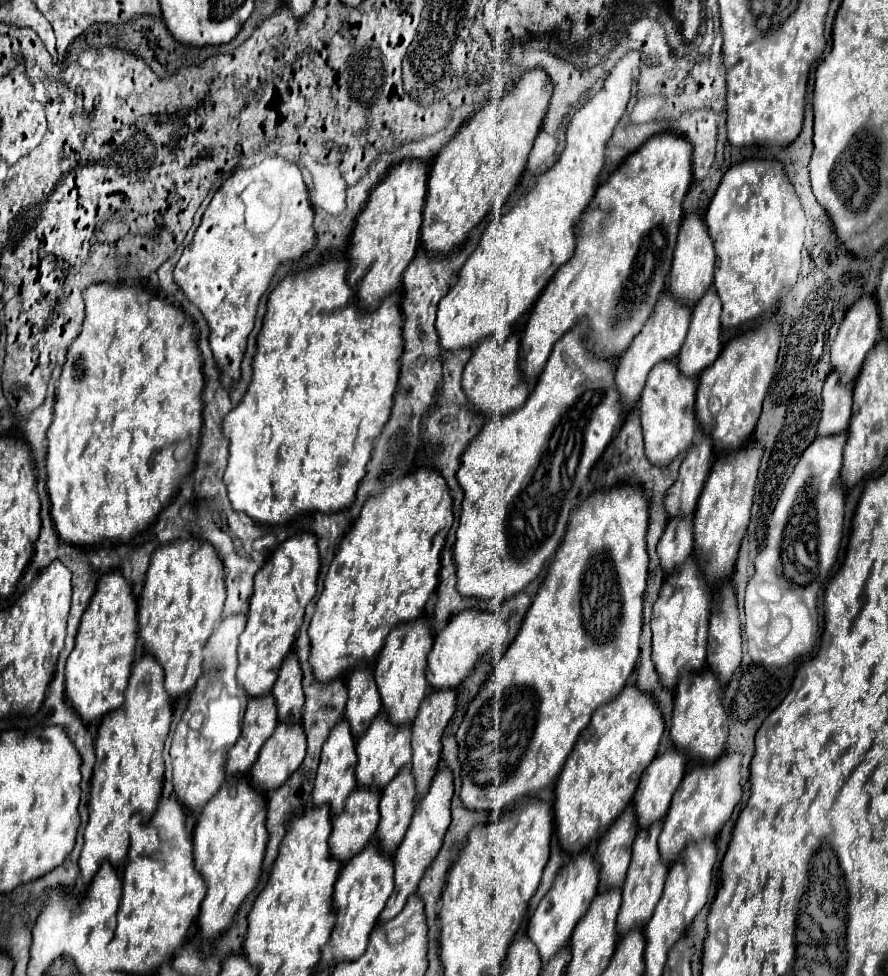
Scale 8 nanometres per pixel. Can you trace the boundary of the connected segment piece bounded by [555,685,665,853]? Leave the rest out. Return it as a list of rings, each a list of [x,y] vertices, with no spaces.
[[[627,685],[613,701],[593,713],[555,785],[555,831],[565,851],[583,851],[631,803],[641,773],[657,755],[663,727],[659,707],[635,685]]]

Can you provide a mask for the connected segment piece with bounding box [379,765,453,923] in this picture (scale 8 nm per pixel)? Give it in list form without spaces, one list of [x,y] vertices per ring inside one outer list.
[[[441,765],[437,775],[433,777],[429,793],[423,797],[423,801],[415,809],[411,825],[409,825],[401,845],[397,847],[397,851],[393,855],[395,889],[393,889],[393,895],[387,899],[385,911],[381,911],[381,915],[379,915],[379,923],[385,923],[385,919],[393,919],[401,911],[401,907],[405,905],[409,895],[417,893],[417,885],[421,881],[421,875],[425,875],[427,867],[437,857],[437,853],[443,845],[443,839],[445,839],[445,831],[451,823],[451,797],[453,797],[453,775],[451,775],[449,767]]]

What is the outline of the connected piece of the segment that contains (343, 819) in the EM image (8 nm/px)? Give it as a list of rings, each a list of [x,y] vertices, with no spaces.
[[[361,787],[349,795],[343,813],[333,817],[333,831],[329,837],[329,855],[333,859],[343,863],[373,839],[379,825],[379,799],[379,793]]]

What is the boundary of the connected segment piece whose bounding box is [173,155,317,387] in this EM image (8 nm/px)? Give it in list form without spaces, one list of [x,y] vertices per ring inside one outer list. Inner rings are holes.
[[[267,155],[263,161],[247,169],[237,169],[229,179],[225,179],[225,183],[207,205],[193,241],[183,249],[183,255],[173,269],[173,279],[183,295],[207,319],[211,331],[209,345],[215,355],[221,381],[227,387],[231,387],[241,377],[241,359],[247,347],[247,335],[253,331],[257,305],[261,295],[267,291],[271,277],[281,263],[297,261],[315,247],[317,233],[313,219],[315,211],[309,201],[309,189],[305,185],[301,167],[295,161]]]

